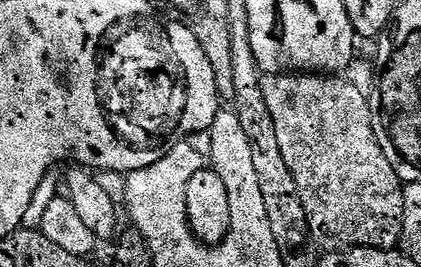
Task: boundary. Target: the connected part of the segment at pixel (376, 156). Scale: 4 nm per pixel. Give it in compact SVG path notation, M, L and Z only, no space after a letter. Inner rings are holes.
M268 75L263 79L263 100L271 103L276 114L274 131L278 131L278 147L282 147L282 157L294 175L294 183L298 183L308 222L316 227L312 231L313 242L320 247L325 245L323 248L328 251L396 249L404 235L405 182L392 166L393 158L378 132L377 122L372 122L372 109L363 91L343 81L345 78L340 75ZM323 221L328 221L329 229L320 229Z

